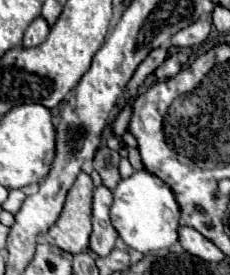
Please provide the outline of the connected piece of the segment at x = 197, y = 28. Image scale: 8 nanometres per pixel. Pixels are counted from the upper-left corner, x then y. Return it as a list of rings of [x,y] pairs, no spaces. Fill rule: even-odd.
[[[197,20],[191,26],[183,28],[181,32],[177,32],[171,38],[171,46],[179,46],[179,48],[191,48],[201,44],[211,32],[211,20]]]

